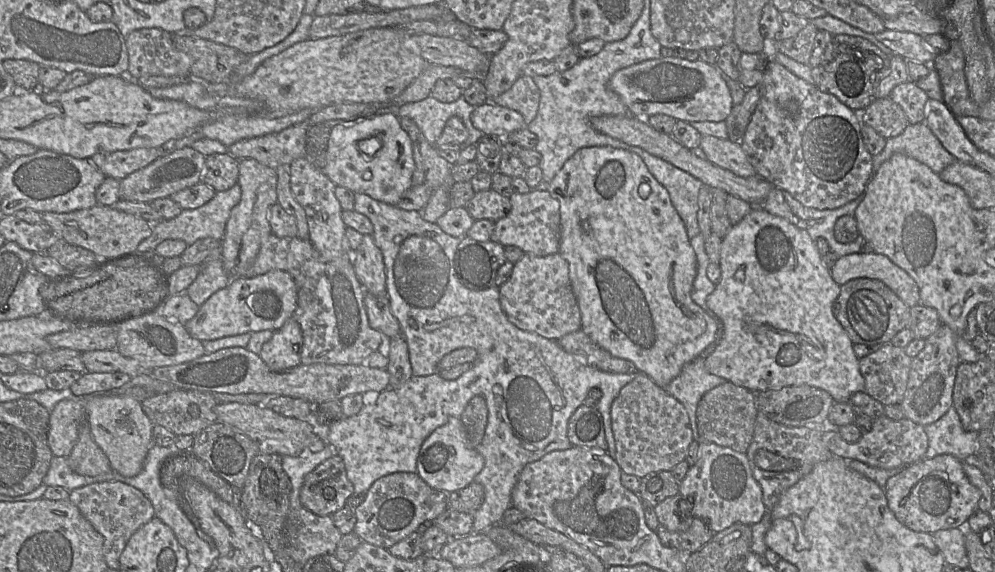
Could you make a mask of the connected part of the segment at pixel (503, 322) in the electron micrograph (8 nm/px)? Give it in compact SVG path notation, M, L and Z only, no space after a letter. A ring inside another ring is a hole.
M355 193L355 211L369 218L373 224L374 231L372 236L376 246L381 250L383 254L386 268L386 292L389 299L390 310L392 314L395 316L395 318L399 321L401 334L404 336L406 340L413 376L399 388L395 389L387 388L383 392L380 392L376 401L373 404L364 405L364 407L358 414L351 417L343 417L339 421L336 421L335 423L328 426L328 433L326 434L327 444L324 447L324 449L321 450L320 452L304 453L300 456L282 456L282 467L289 476L292 485L290 494L290 509L299 509L303 507L300 501L300 491L305 476L308 473L312 472L319 464L333 457L334 455L338 455L343 459L347 477L349 481L353 484L355 492L359 494L366 494L374 481L387 474L391 474L394 472L417 472L417 458L420 448L425 439L438 427L446 424L451 417L460 417L468 402L474 396L478 395L484 397L486 401L488 408L488 419L484 437L481 441L481 444L476 448L479 451L479 453L483 456L485 464L483 469L474 478L474 481L480 483L484 487L485 499L481 507L473 515L474 520L473 520L472 533L485 532L488 528L492 527L493 525L502 523L502 517L504 512L508 508L513 507L512 491L517 483L520 472L527 464L539 460L544 455L552 451L566 450L573 446L567 435L568 421L572 416L572 414L574 413L574 411L579 406L584 404L584 401L588 395L589 390L594 387L600 388L602 391L602 398L599 400L598 410L603 417L605 439L608 446L607 452L613 459L615 459L616 448L615 448L615 438L611 426L611 406L615 398L619 395L620 390L627 383L631 382L640 372L613 373L613 372L602 371L594 366L587 364L584 360L580 360L578 357L576 357L576 355L566 352L556 342L556 340L542 337L541 335L534 332L528 332L519 329L517 326L515 326L512 322L509 321L506 314L501 309L499 300L499 287L497 287L496 284L495 286L488 288L486 290L476 291L465 287L459 282L456 276L455 253L462 238L450 236L446 234L443 230L441 230L441 228L439 228L439 226L436 223L425 221L421 216L421 211L402 210L396 206L388 205L386 203L371 198L366 194L360 194L360 193ZM409 318L414 318L417 321L417 328L411 328L409 326L408 324ZM463 347L470 347L477 351L477 359L474 363L472 363L472 367L455 380L446 380L442 378L438 373L439 372L438 364L440 360L451 351Z

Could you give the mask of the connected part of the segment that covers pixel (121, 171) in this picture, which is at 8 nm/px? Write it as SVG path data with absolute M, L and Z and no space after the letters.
M135 148L108 153L102 165L102 172L106 177L121 181L163 156L163 153L162 148Z

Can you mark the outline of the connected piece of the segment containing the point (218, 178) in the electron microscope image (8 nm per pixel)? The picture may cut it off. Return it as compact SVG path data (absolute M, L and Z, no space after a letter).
M229 153L206 156L202 181L215 192L230 189L238 182L239 161Z

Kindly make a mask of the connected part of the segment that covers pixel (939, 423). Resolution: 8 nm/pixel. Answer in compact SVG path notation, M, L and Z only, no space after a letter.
M952 406L934 423L923 426L928 437L928 449L924 458L950 454L960 461L970 461L978 451L978 432L966 431Z

